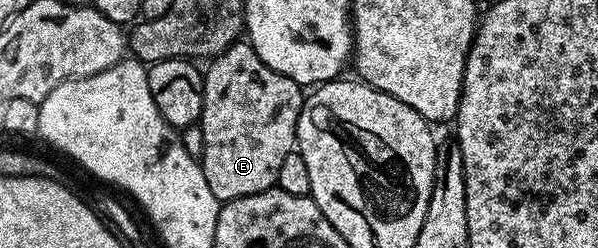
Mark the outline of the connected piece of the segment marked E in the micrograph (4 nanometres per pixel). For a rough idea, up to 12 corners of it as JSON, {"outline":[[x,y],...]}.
{"outline":[[234,42],[203,75],[219,203],[272,189],[304,91]]}

